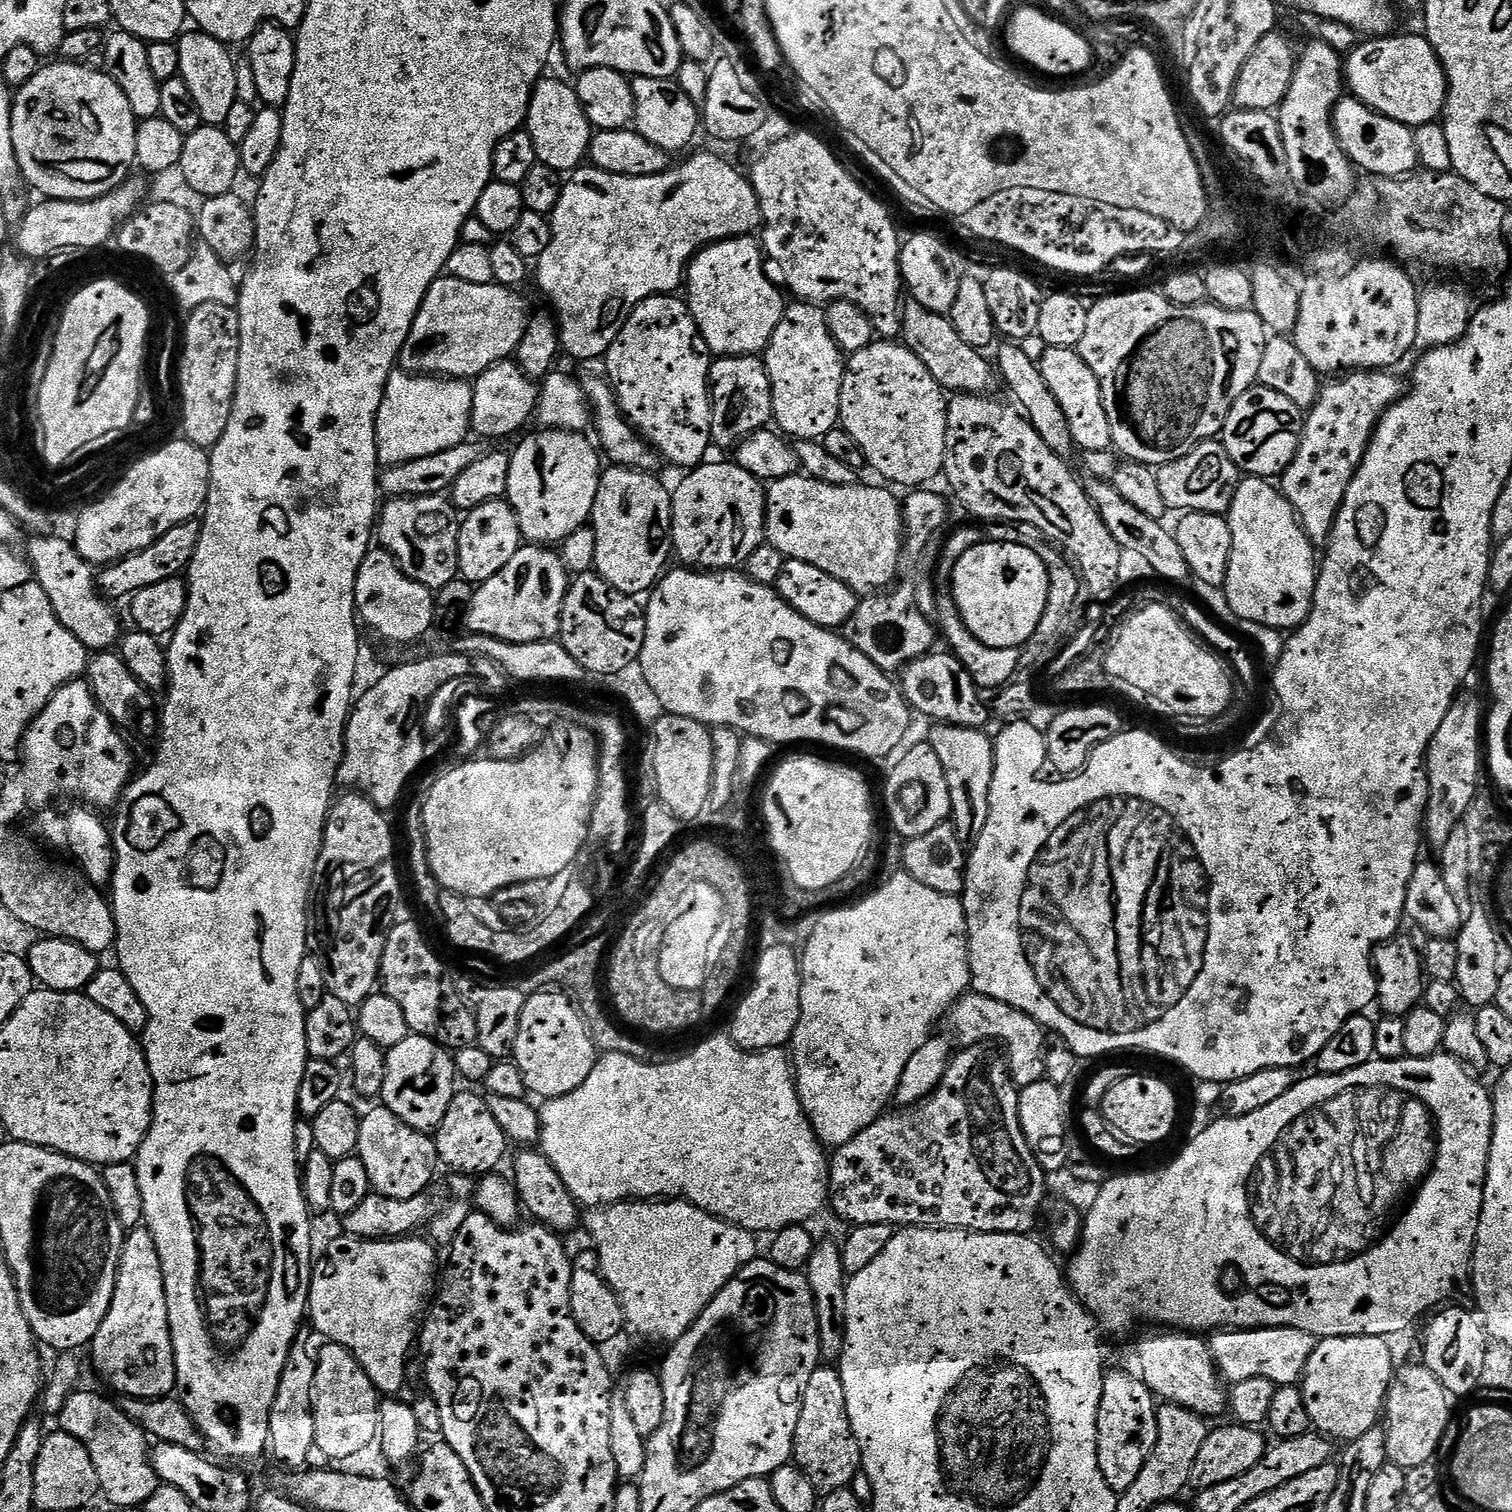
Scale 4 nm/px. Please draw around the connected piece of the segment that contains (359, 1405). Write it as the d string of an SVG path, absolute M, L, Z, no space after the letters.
M325 1343L316 1358L316 1377L312 1401L316 1447L327 1454L329 1461L348 1460L368 1447L373 1447L380 1431L380 1402L376 1387L370 1382L366 1370L341 1344Z

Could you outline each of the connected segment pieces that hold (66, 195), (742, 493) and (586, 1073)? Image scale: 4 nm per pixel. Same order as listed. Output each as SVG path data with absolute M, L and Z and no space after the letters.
M55 62L56 64L45 63L34 74L32 83L25 84L23 88L15 93L12 101L13 118L13 146L14 154L17 156L17 166L21 177L30 185L33 184L41 193L41 197L50 200L93 200L99 196L105 196L112 192L129 179L128 171L136 164L136 151L134 150L134 138L136 137L137 119L134 110L130 110L130 102L126 102L126 94L113 82L107 71L95 72L84 62Z
M705 462L691 469L688 476L672 492L671 547L681 565L693 570L736 570L747 565L750 554L758 550L766 540L768 501L765 485L754 474L742 470L735 462L711 464Z
M545 990L531 993L522 1006L522 1018L518 1022L518 1038L514 1049L514 1063L520 1068L524 1079L524 1087L529 1093L543 1098L565 1096L570 1090L578 1090L586 1078L590 1078L590 1070L594 1070L598 1059L598 1044L594 1039L583 1015L577 1005L563 991Z

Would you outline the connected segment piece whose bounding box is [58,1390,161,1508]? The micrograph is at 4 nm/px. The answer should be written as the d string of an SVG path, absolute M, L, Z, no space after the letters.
M77 1390L70 1398L66 1398L66 1406L62 1406L58 1423L62 1431L78 1438L82 1446L86 1446L90 1454L90 1462L94 1462L94 1470L98 1470L98 1482L103 1499L108 1499L116 1508L136 1508L139 1504L140 1507L147 1505L150 1497L161 1485L152 1465L150 1440L146 1433L120 1409L119 1403L111 1404L106 1397L99 1396L96 1392Z

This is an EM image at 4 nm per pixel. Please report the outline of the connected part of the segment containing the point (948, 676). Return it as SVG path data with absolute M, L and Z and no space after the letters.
M932 650L928 655L910 661L905 665L898 676L898 684L902 689L908 707L913 713L929 716L929 721L941 724L953 724L954 726L966 726L967 728L985 727L990 708L982 697L981 689L970 678L966 666L958 662L958 658L951 651Z

